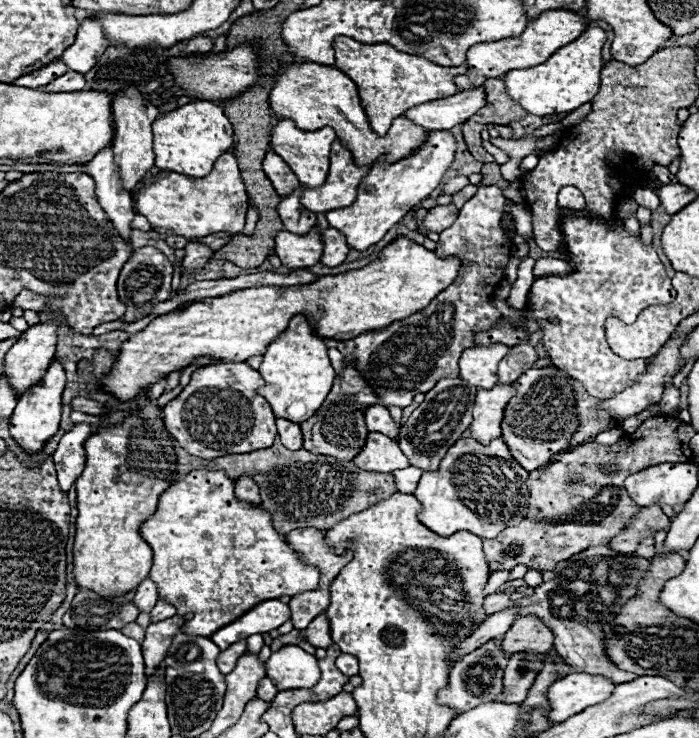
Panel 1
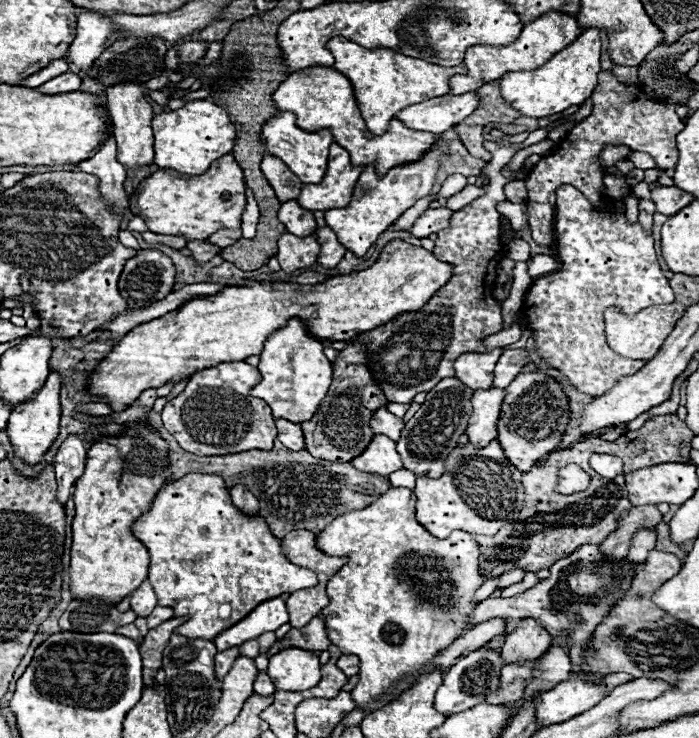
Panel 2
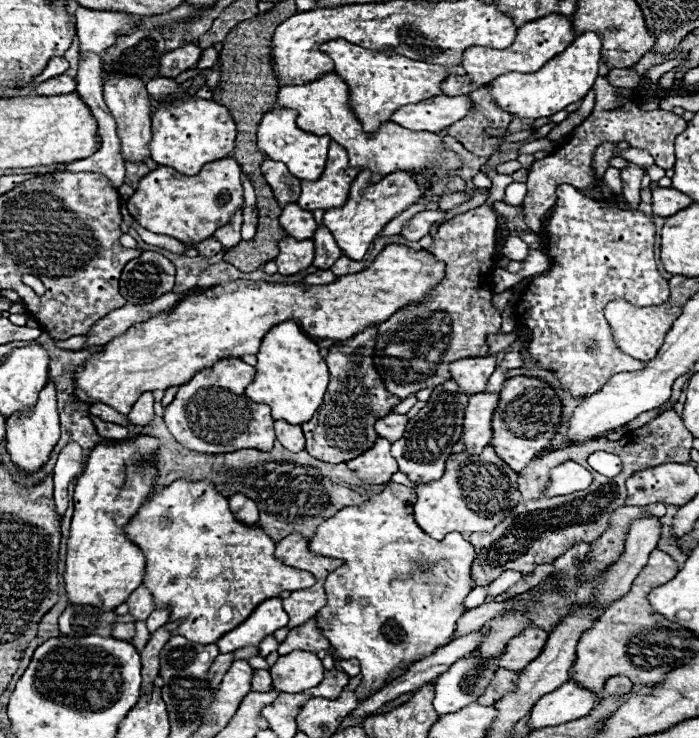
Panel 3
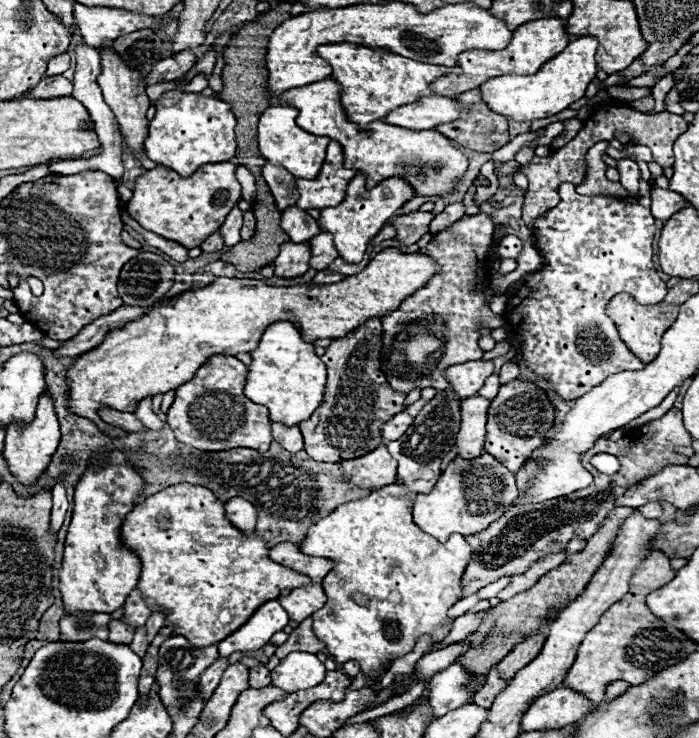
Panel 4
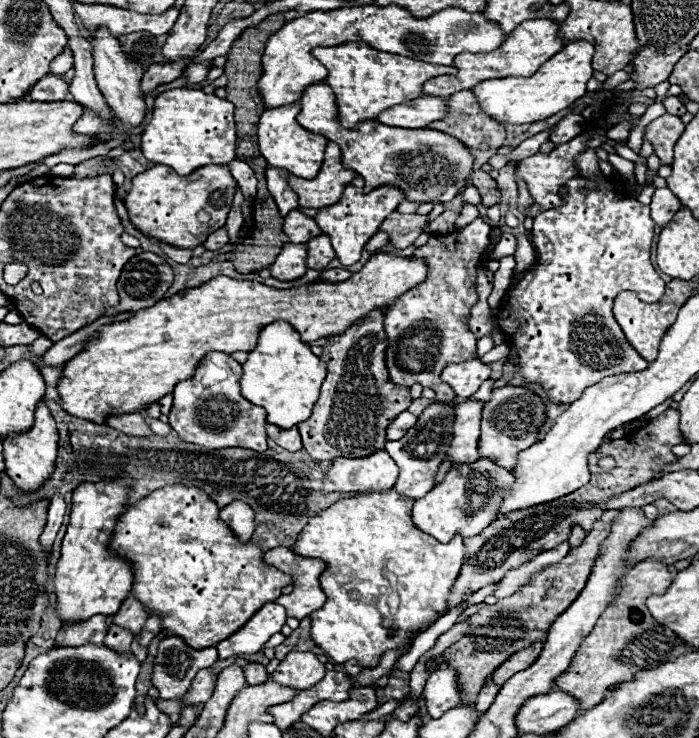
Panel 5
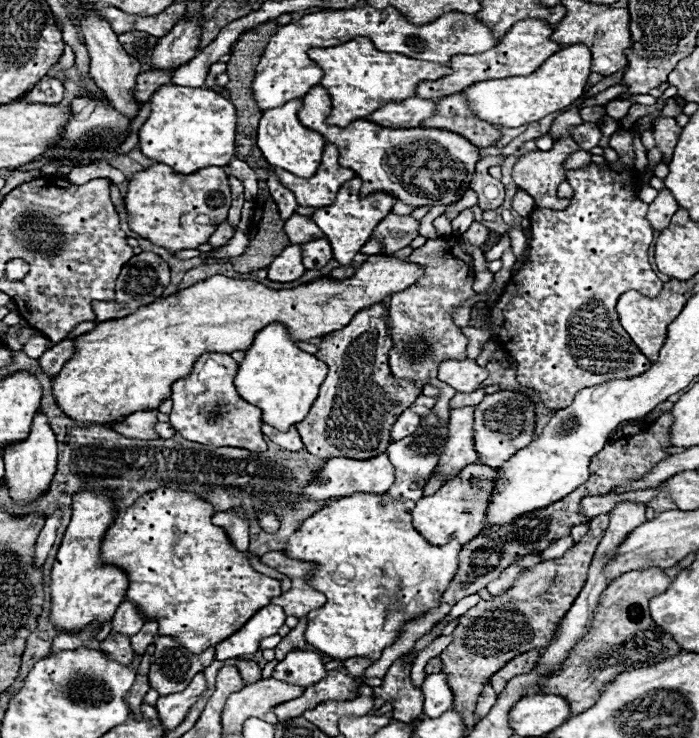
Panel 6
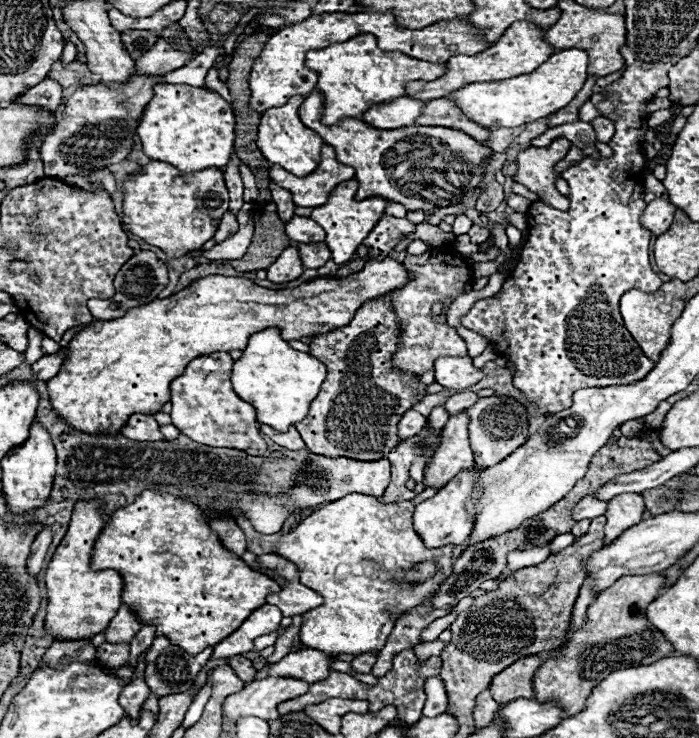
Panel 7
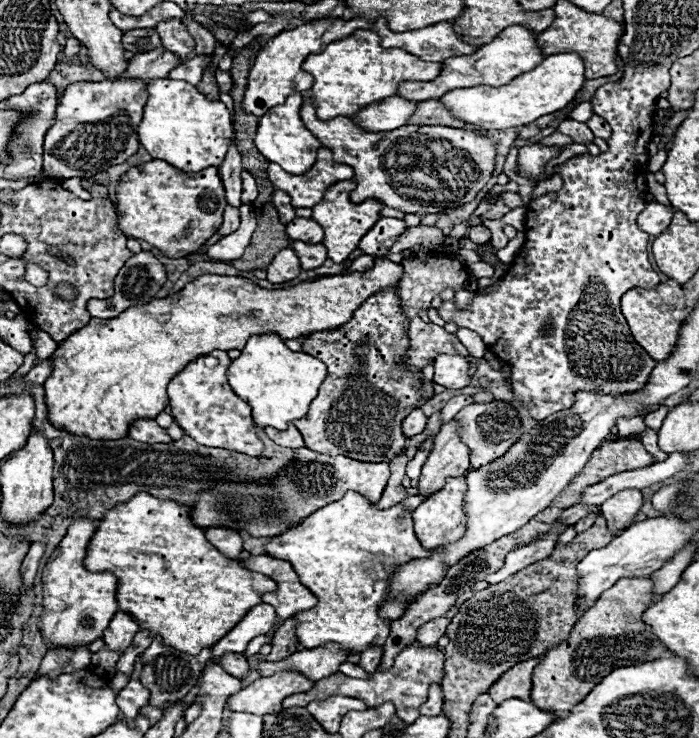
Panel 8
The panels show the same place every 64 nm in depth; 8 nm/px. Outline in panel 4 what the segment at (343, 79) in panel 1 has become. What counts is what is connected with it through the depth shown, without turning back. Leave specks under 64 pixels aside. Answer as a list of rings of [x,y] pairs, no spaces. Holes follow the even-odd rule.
[[[332,78],[286,90],[282,100],[300,112],[296,124],[302,130],[316,136],[328,136],[344,148],[344,164],[352,170],[368,174],[366,188],[376,186],[384,178],[400,176],[414,186],[416,196],[442,196],[456,188],[456,182],[468,168],[466,156],[436,130],[406,130],[381,120],[370,123],[366,130],[352,124],[344,116],[344,108],[340,104],[340,84]]]

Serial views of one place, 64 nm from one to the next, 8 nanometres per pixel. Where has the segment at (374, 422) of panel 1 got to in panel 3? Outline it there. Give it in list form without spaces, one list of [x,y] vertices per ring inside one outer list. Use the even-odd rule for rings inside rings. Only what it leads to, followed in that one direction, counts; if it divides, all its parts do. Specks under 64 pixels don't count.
[[[386,414],[382,416],[380,420],[376,420],[374,428],[378,432],[378,436],[382,438],[388,438],[388,440],[398,440],[402,434],[404,434],[404,428],[406,428],[406,422],[408,418],[404,414]]]

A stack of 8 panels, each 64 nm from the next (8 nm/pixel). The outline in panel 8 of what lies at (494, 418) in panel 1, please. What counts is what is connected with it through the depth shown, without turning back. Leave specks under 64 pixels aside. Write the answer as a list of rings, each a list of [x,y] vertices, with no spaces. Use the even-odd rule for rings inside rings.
[[[456,420],[446,422],[434,436],[434,448],[422,466],[418,480],[420,494],[438,492],[450,476],[464,476],[470,470],[470,450],[460,438],[462,428]]]

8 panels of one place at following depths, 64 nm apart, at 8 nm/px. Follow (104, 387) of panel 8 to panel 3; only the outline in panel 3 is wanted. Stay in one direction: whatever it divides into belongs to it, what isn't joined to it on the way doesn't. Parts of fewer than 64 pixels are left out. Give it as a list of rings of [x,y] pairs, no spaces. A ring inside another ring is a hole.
[[[388,244],[376,260],[362,272],[340,276],[330,284],[312,286],[312,284],[268,284],[268,282],[252,282],[252,280],[236,280],[212,286],[204,292],[194,292],[184,296],[172,312],[158,314],[146,322],[134,324],[128,332],[110,340],[104,350],[92,356],[82,368],[76,372],[76,396],[86,402],[104,402],[116,408],[122,414],[128,414],[134,402],[142,392],[166,390],[170,386],[186,384],[196,372],[210,368],[214,360],[224,358],[242,358],[246,354],[256,354],[262,344],[262,336],[272,330],[274,324],[282,324],[286,320],[298,322],[302,330],[310,338],[330,338],[330,340],[348,340],[352,334],[362,332],[374,324],[382,324],[388,320],[398,308],[406,308],[408,304],[418,304],[424,296],[440,284],[444,278],[444,262],[436,260],[426,250],[412,250],[404,244]],[[92,418],[98,434],[108,440],[124,440],[129,436],[127,427],[123,427],[111,422],[104,422],[100,418]]]

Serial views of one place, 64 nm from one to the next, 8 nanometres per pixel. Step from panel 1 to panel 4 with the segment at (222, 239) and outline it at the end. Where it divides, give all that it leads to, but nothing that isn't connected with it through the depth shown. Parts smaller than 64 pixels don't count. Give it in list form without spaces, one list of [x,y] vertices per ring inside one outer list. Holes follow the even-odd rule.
[[[238,206],[232,208],[232,212],[228,214],[226,222],[222,224],[222,228],[218,230],[220,236],[224,238],[226,246],[236,246],[242,238],[240,238],[240,228],[242,228],[242,210]]]

